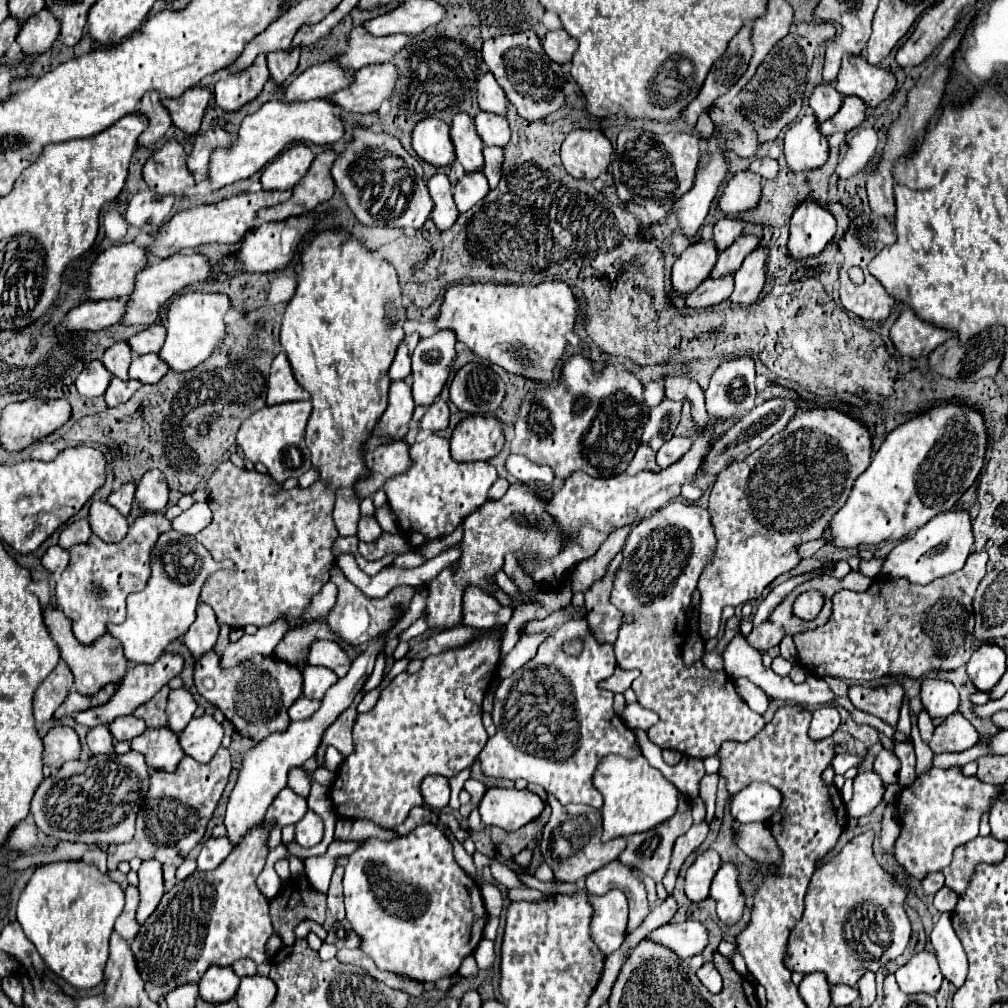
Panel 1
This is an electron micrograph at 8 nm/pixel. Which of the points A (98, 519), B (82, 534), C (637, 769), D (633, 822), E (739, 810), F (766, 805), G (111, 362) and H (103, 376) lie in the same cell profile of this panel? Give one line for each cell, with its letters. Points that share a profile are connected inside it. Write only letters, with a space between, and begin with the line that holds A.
A
B
C D
E F
G
H

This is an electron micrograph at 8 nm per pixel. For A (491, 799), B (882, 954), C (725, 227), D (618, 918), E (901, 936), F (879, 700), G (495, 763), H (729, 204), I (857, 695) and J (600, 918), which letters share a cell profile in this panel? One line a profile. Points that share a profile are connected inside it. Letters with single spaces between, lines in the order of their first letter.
A
B E
C
D J
F I
G
H

